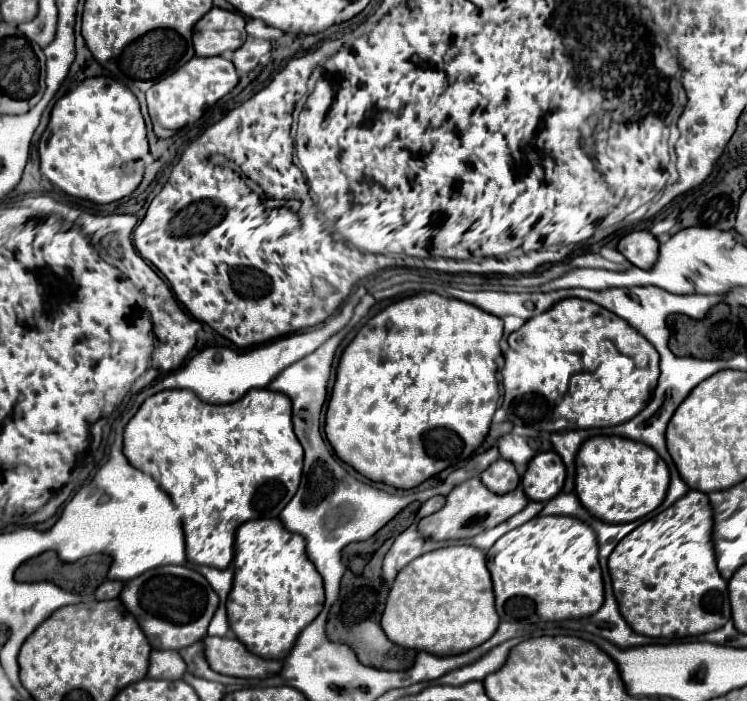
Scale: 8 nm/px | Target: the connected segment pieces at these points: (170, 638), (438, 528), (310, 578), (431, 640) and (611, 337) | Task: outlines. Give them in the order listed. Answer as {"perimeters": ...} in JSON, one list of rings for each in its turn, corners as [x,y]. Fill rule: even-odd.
{"perimeters":[[[[160,566],[144,572],[138,578],[124,582],[120,592],[122,604],[136,618],[142,632],[146,634],[152,648],[160,650],[182,650],[206,636],[208,622],[218,608],[218,596],[208,580],[186,566]],[[180,646],[180,648],[162,648]]],[[[470,478],[458,486],[452,488],[452,492],[446,496],[446,504],[434,512],[432,516],[426,516],[418,522],[418,532],[424,538],[434,538],[434,540],[464,540],[464,538],[472,538],[492,526],[498,526],[500,522],[508,520],[512,514],[518,514],[520,510],[524,510],[524,506],[528,504],[528,498],[524,494],[524,490],[520,490],[520,486],[508,494],[494,494],[488,492],[486,486],[482,484],[482,480]]],[[[278,518],[244,522],[234,540],[234,584],[228,594],[228,624],[252,654],[284,660],[298,634],[320,614],[324,604],[322,576],[308,560],[300,534],[286,532]]],[[[446,546],[446,548],[452,550],[438,548],[434,552],[422,554],[420,558],[412,560],[404,570],[400,570],[400,574],[396,576],[382,614],[382,628],[394,644],[414,650],[426,650],[438,656],[448,656],[476,648],[496,632],[500,618],[494,608],[494,592],[490,572],[484,562],[484,552],[472,546]]],[[[580,298],[560,300],[550,310],[538,314],[520,330],[512,332],[508,336],[504,358],[502,408],[508,412],[508,420],[518,426],[534,426],[536,430],[546,432],[604,428],[628,422],[646,406],[660,374],[658,354],[640,332],[602,306]]]]}

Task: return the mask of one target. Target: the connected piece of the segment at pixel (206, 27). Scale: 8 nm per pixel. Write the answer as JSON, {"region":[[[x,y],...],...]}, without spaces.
{"region":[[[212,8],[194,26],[194,50],[198,56],[220,56],[226,50],[238,50],[244,44],[244,16],[222,8]]]}

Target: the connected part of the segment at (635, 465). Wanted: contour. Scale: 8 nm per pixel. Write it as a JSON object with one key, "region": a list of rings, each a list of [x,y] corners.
{"region":[[[592,436],[576,456],[574,492],[582,506],[602,522],[624,524],[656,510],[668,490],[668,466],[644,442],[624,436]]]}

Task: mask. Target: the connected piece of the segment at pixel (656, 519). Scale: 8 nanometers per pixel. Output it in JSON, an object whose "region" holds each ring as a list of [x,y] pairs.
{"region":[[[690,490],[618,542],[608,556],[608,570],[620,614],[634,632],[654,638],[684,638],[718,630],[730,620],[728,582],[716,568],[710,534],[708,496]]]}

